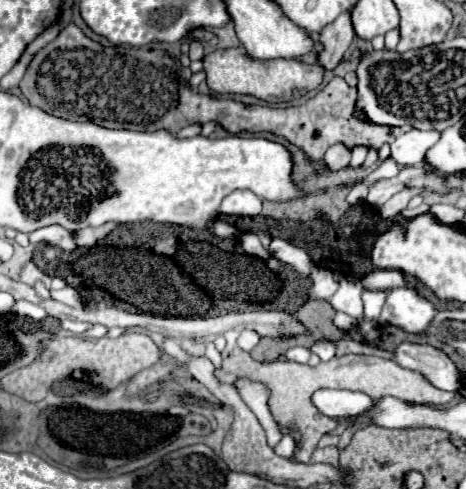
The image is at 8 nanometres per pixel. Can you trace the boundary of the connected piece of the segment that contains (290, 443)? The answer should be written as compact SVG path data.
M285 434L283 440L275 446L275 452L277 452L279 456L287 456L287 458L291 458L293 452L295 452L295 440L293 440L289 434Z

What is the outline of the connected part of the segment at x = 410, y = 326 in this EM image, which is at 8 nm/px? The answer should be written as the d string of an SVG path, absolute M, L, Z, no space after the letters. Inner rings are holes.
M395 288L385 300L379 322L399 326L415 336L425 336L435 314L435 306L413 288Z

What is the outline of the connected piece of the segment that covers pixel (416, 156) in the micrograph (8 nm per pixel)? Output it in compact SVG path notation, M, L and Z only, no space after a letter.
M411 128L391 144L391 158L401 166L417 166L425 152L439 140L439 132L421 132Z

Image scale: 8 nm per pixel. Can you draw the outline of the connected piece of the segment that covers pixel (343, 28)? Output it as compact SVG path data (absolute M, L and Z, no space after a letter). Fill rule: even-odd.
M345 12L333 24L329 24L319 36L321 50L317 52L317 62L325 70L335 70L337 64L343 60L343 54L349 48L353 36L355 32L351 26L351 18L349 18L349 12Z

